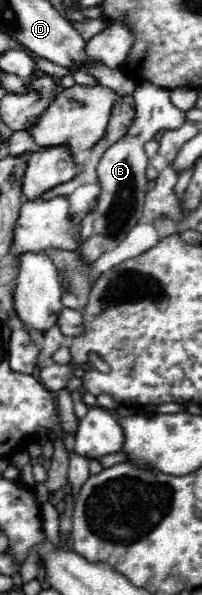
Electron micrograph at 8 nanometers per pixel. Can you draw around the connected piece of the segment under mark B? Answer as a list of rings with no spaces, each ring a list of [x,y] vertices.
[[[148,80],[136,84],[134,90],[134,118],[128,126],[128,132],[114,142],[102,156],[98,164],[98,180],[100,180],[100,196],[92,212],[80,224],[80,256],[86,262],[94,262],[102,252],[116,248],[128,234],[128,230],[140,220],[144,196],[146,196],[146,168],[148,156],[144,152],[144,144],[150,142],[160,130],[174,130],[186,122],[184,110],[176,108],[170,100],[170,90],[158,88]]]

